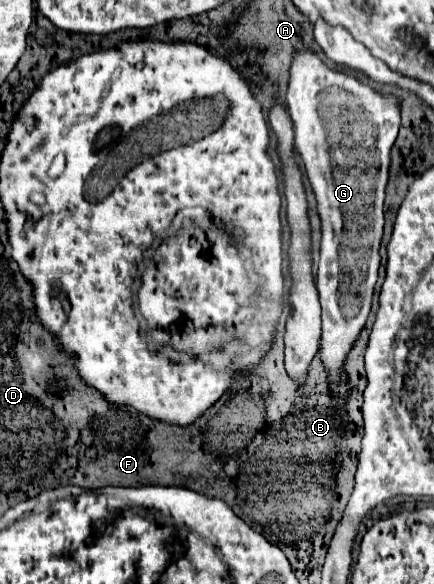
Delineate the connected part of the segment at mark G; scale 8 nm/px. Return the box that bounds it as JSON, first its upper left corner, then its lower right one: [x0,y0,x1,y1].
[288,50,400,396]

